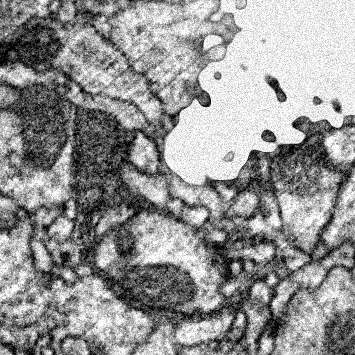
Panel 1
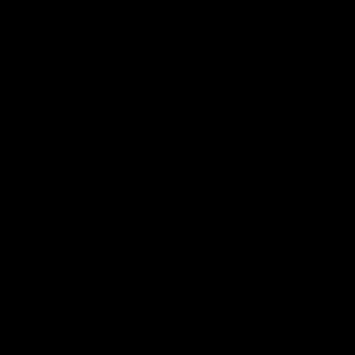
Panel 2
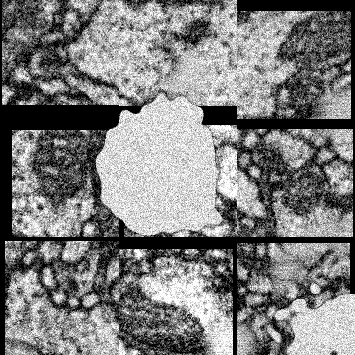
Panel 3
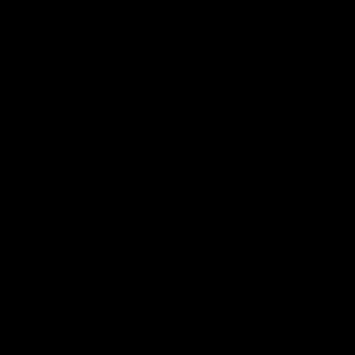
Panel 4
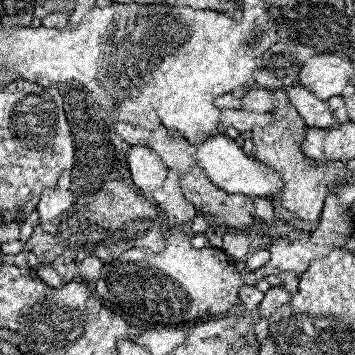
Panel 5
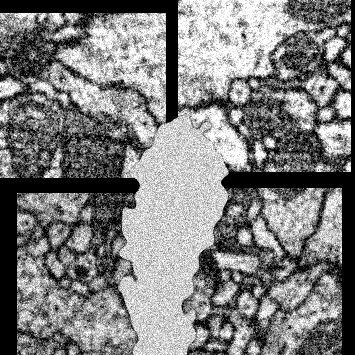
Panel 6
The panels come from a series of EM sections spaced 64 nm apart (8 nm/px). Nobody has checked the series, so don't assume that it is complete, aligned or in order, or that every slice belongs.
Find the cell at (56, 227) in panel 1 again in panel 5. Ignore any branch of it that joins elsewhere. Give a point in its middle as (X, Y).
(56, 201)

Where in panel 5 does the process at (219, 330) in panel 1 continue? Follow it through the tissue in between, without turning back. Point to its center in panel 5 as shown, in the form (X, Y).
(159, 342)

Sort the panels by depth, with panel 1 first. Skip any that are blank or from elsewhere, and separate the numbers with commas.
1, 6, 3, 5

